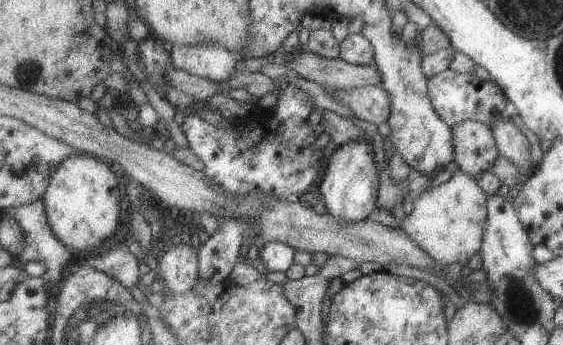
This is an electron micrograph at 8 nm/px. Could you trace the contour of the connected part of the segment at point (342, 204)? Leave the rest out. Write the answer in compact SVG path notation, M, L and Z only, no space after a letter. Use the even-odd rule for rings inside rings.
M365 141L359 143L345 143L341 147L331 147L333 153L329 155L327 169L319 181L321 201L335 221L343 221L343 225L355 225L365 221L377 209L377 187L379 175L377 165L373 163L371 145Z

